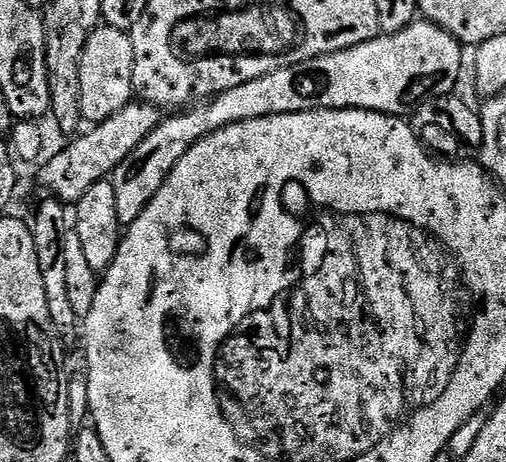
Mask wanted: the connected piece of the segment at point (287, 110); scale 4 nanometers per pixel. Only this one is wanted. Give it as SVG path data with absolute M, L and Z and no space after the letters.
M417 18L405 29L393 35L379 34L375 39L363 42L359 46L329 52L326 56L287 66L271 74L263 74L263 78L243 82L243 86L235 86L235 90L219 93L202 106L168 115L162 119L159 126L155 126L155 130L151 130L151 134L147 134L147 138L143 138L143 142L139 142L137 149L113 172L111 183L115 186L115 210L119 214L119 222L123 226L128 226L135 222L135 218L139 218L139 214L143 214L143 210L155 198L155 194L161 189L171 170L175 170L183 154L187 154L187 150L204 136L255 118L313 112L317 108L362 108L365 112L386 112L388 116L404 117L409 107L412 109L424 101L438 100L440 96L452 96L458 91L457 83L461 80L461 51L461 41L451 33L430 20Z

